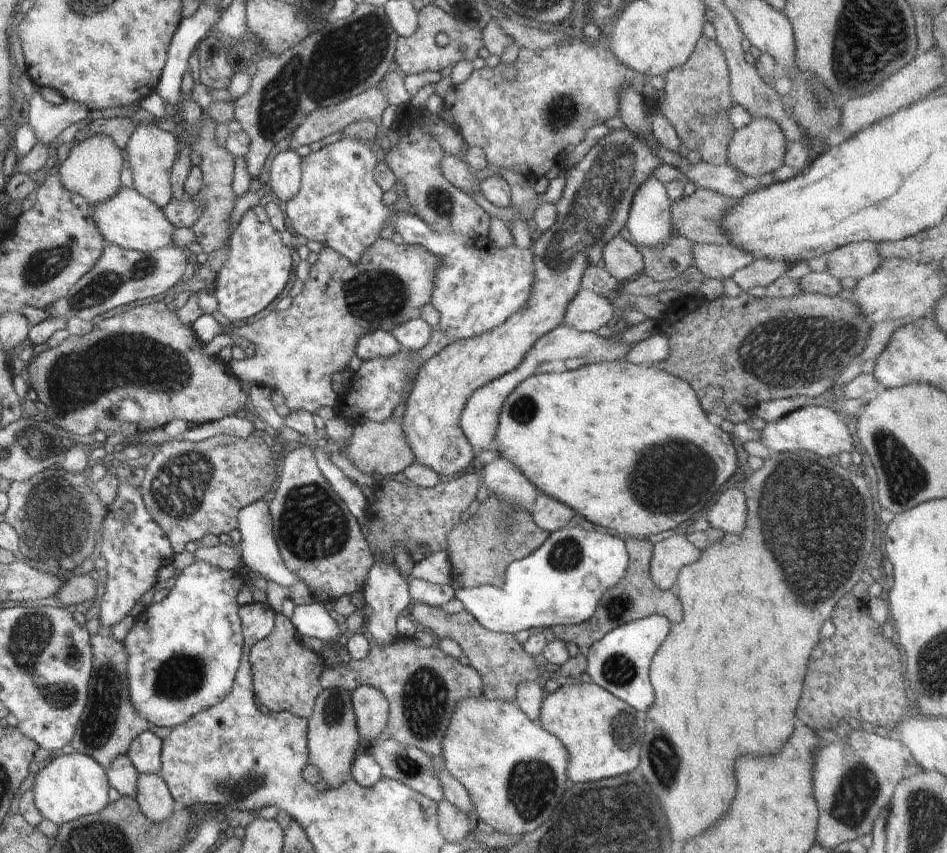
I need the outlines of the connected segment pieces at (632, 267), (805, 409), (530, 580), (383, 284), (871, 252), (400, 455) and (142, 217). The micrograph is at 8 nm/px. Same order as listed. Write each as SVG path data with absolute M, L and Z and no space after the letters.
M620 235L604 244L602 250L605 270L617 281L630 282L645 271L639 250Z
M803 406L799 410L782 416L776 422L768 422L764 431L760 431L760 439L769 450L776 452L806 451L816 456L836 456L842 452L852 452L854 444L848 427L848 418L831 408L824 406Z
M569 525L550 533L548 539L544 540L544 544L529 556L513 561L512 564L508 564L508 568L506 568L506 572L504 572L504 584L482 584L481 586L474 586L474 588L464 588L462 584L453 584L452 586L455 591L455 597L462 601L464 610L467 611L476 620L476 622L480 624L480 626L486 628L488 631L515 636L518 632L528 631L531 628L544 629L554 626L580 625L581 623L584 623L588 618L591 618L592 614L594 614L598 609L598 602L600 602L600 598L602 598L604 592L610 590L612 586L616 586L616 582L624 576L626 568L628 568L628 562L628 552L626 552L624 541L620 540L620 538L610 536L608 533L604 534L602 532L598 532L594 530L594 528L586 530L584 528L580 528L580 526Z
M381 237L364 250L357 262L324 247L318 258L310 266L310 278L306 280L302 292L292 300L290 308L281 312L270 312L268 316L242 324L234 328L232 334L250 341L256 349L252 358L232 359L228 366L241 384L260 385L273 391L284 393L285 405L290 411L305 411L317 414L320 407L335 407L338 394L332 389L332 376L349 368L356 352L358 340L366 332L384 330L391 332L408 322L421 317L422 308L432 300L432 290L436 286L436 272L440 268L440 258L424 246L394 244Z
M852 242L831 252L822 252L820 257L828 264L827 272L841 281L842 278L860 279L873 274L882 262L878 254L878 242Z
M390 416L386 422L360 421L354 428L352 440L343 454L356 466L357 470L362 470L364 474L368 475L380 474L384 478L391 474L403 472L404 468L408 468L416 461L412 448L408 446L408 442L404 438L402 422L394 416Z
M124 188L118 196L108 200L107 203L95 206L95 222L99 225L100 233L107 237L108 243L146 254L158 252L162 248L172 245L172 236L176 230L166 220L162 208L135 189L130 188Z

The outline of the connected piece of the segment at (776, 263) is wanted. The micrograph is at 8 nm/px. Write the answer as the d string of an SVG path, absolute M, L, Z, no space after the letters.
M770 258L756 259L749 266L738 270L731 278L741 289L766 287L778 276L787 274L792 264Z

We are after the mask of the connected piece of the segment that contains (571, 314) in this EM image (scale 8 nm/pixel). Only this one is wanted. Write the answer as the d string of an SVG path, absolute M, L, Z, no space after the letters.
M580 288L577 296L568 304L565 314L565 324L580 330L580 332L594 332L604 327L616 316L614 305L610 299Z

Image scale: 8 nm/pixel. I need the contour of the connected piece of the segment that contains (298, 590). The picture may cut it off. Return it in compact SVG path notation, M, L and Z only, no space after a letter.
M262 499L256 500L253 504L242 508L237 518L238 529L242 535L242 541L239 546L242 550L243 566L250 568L252 572L256 572L258 576L262 576L266 581L270 580L275 584L280 584L280 586L292 590L292 592L290 592L290 599L295 605L315 603L312 594L310 594L308 588L306 588L306 584L300 582L300 578L298 578L296 574L288 572L286 566L283 564L279 546L276 545L274 539L272 518L270 516L268 503Z

